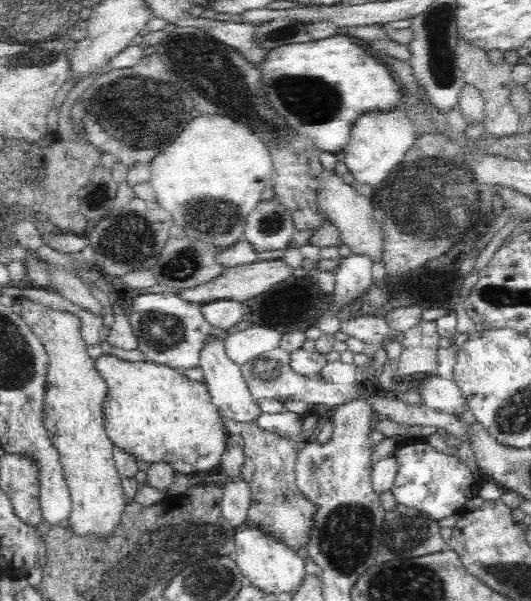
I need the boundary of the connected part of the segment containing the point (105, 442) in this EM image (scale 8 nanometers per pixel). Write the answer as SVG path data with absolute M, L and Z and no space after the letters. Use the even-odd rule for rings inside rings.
M19 300L20 317L43 345L48 366L45 369L45 402L41 406L41 427L49 443L59 453L59 463L72 498L69 524L77 534L106 534L119 524L125 506L122 476L115 468L112 448L104 419L104 402L109 385L91 359L82 333L81 317L69 310L51 308L44 301Z

